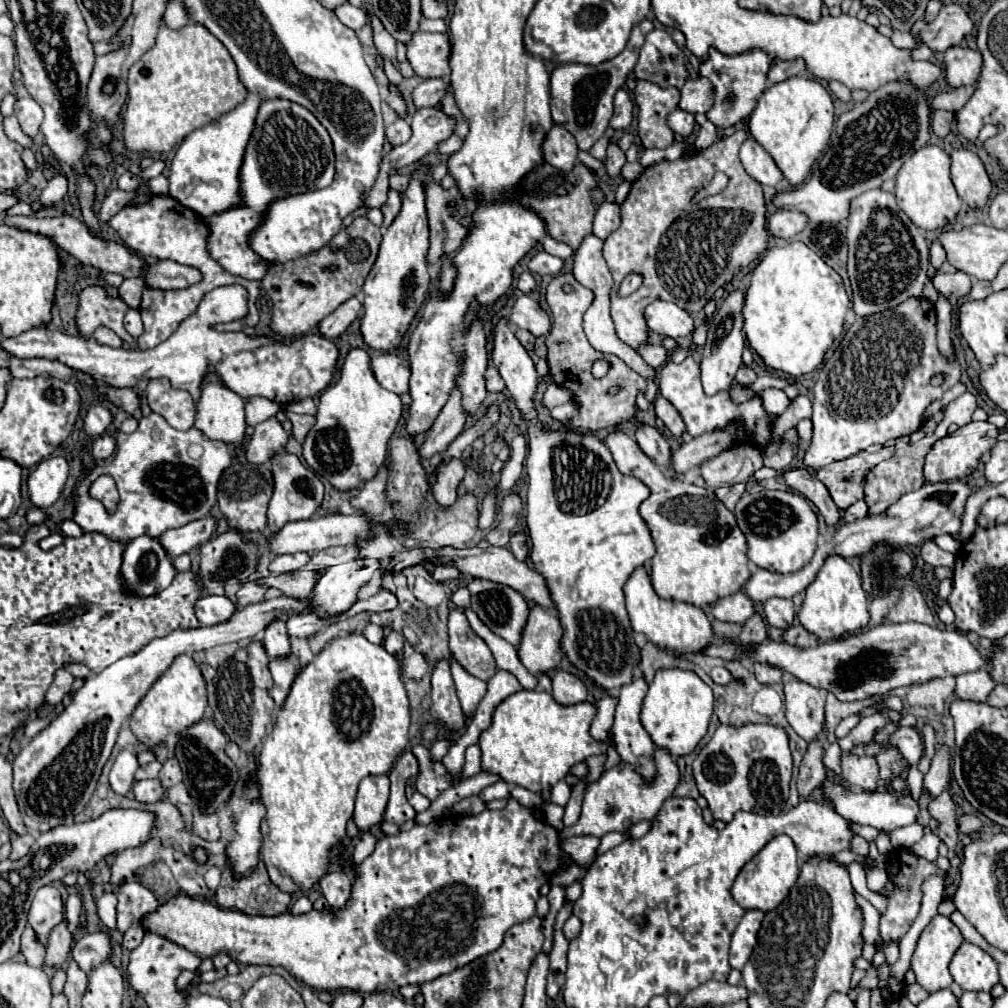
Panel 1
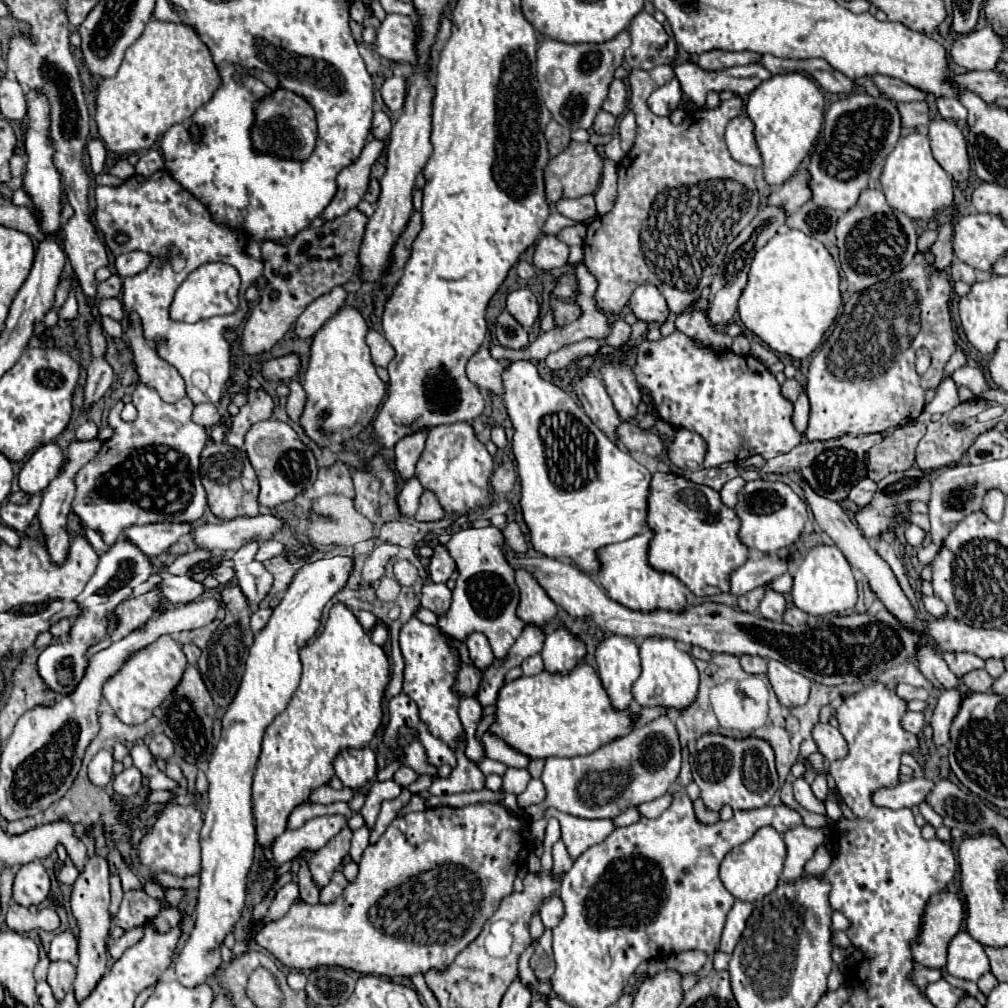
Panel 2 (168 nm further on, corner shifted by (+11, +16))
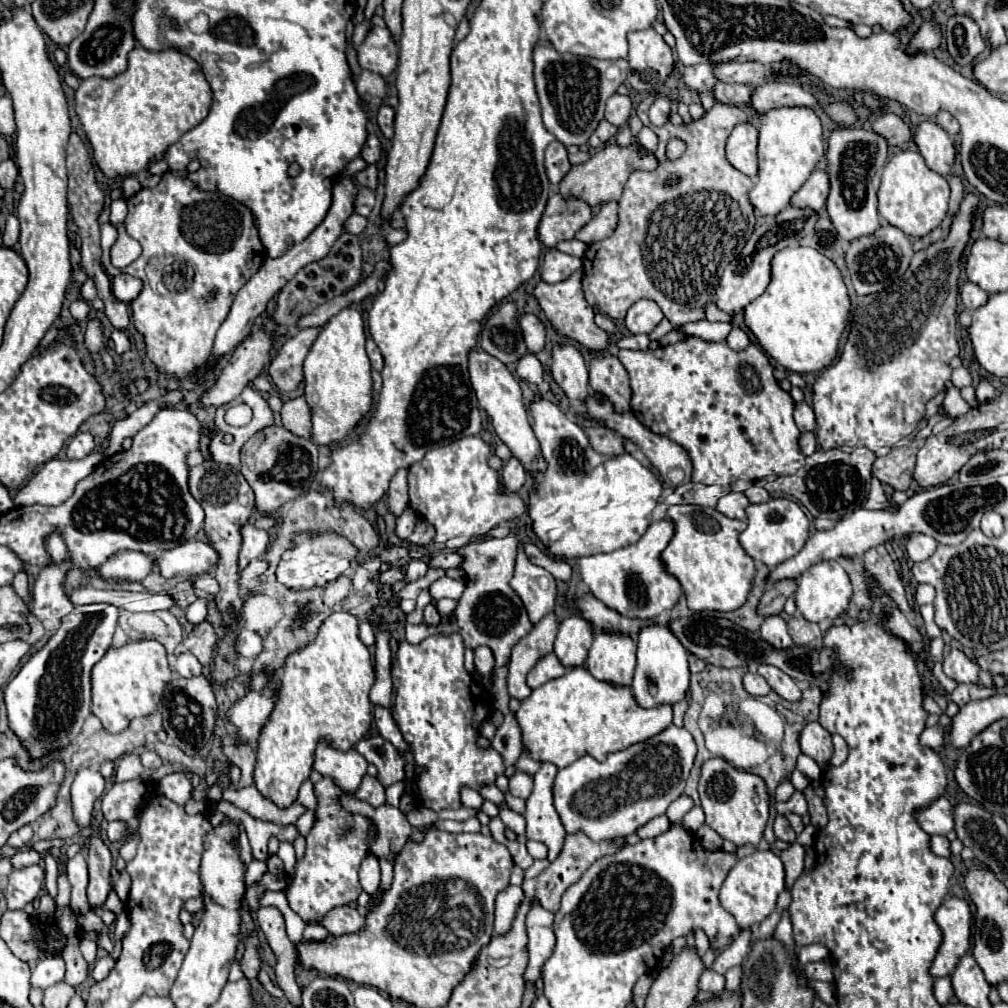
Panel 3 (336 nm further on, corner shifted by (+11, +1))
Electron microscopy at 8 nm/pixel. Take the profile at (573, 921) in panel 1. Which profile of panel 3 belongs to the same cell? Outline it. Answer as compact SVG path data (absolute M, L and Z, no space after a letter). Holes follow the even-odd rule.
M536 899L532 901L526 913L526 933L528 933L528 967L524 971L524 983L534 985L540 977L542 965L554 951L554 931L552 931L554 915L546 911Z

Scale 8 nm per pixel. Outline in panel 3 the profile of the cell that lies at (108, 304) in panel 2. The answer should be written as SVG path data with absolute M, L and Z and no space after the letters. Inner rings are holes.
M114 329L112 331L112 341L114 341L114 351L118 353L118 355L122 355L122 353L126 353L128 349L130 349L130 339L128 339L128 335L124 333L124 331L118 331L118 329Z

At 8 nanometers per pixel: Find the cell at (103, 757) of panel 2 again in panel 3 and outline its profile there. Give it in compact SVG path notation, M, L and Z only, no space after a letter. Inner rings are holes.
M82 769L76 773L72 787L70 787L70 803L72 803L72 815L80 829L90 827L92 823L92 807L94 801L104 791L104 777L98 771Z

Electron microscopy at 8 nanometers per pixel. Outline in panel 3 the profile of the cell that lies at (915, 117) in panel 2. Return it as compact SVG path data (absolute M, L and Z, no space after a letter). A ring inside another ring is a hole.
M886 113L886 115L876 117L872 123L872 129L878 135L882 135L888 141L888 145L902 145L912 137L910 127L904 123L902 117L898 117L894 113Z

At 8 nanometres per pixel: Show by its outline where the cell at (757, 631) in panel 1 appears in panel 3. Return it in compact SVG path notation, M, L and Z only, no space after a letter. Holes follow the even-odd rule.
M782 579L782 583L774 583L768 587L760 599L758 613L762 615L780 615L784 611L786 599L796 591L796 579Z

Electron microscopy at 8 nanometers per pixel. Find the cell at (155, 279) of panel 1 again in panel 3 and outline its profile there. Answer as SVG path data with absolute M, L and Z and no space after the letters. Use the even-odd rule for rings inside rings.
M118 275L112 279L112 293L118 301L122 303L130 303L138 297L138 293L142 291L142 281L130 275Z

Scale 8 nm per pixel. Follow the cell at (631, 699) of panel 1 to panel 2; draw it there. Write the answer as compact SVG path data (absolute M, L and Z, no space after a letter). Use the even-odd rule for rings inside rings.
M608 636L596 648L598 674L610 696L612 708L624 712L632 704L632 682L640 672L638 646L624 636Z

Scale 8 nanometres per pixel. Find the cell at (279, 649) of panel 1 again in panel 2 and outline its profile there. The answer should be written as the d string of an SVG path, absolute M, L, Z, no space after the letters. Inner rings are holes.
M250 542L244 544L232 558L236 570L236 584L240 586L242 594L252 604L252 608L260 606L260 602L266 598L266 594L272 588L270 572L266 572L264 566L254 560L256 552L258 552L258 544Z

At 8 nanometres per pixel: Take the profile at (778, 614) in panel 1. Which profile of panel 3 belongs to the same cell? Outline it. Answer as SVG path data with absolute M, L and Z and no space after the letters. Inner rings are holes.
M772 615L772 617L766 617L766 621L762 623L760 627L760 633L762 633L762 639L766 639L772 647L776 649L786 649L786 647L794 647L790 635L788 635L788 627L786 627L786 621L780 617L780 615Z

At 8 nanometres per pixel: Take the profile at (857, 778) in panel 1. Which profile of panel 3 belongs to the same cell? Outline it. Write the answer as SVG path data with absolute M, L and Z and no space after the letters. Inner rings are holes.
M818 721L808 723L800 735L800 749L804 755L812 757L818 765L824 765L830 761L834 753L832 735Z

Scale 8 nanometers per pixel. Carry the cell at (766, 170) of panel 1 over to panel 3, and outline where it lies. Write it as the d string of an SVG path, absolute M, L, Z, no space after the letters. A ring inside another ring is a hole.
M752 123L736 125L726 145L726 157L732 163L732 167L742 171L750 179L756 179L758 175L756 145L758 145L758 129Z

